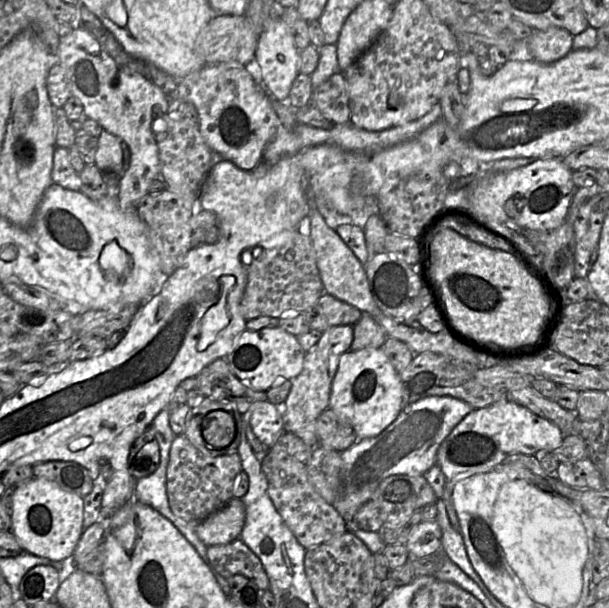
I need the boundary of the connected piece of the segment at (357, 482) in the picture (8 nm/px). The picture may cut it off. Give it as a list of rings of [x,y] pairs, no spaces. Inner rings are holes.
[[[429,396],[403,407],[397,419],[380,435],[357,441],[342,451],[341,480],[332,504],[353,532],[372,554],[383,553],[386,544],[379,532],[358,529],[353,521],[360,507],[372,499],[380,483],[392,475],[419,476],[436,464],[437,452],[452,429],[474,408],[452,396]]]

